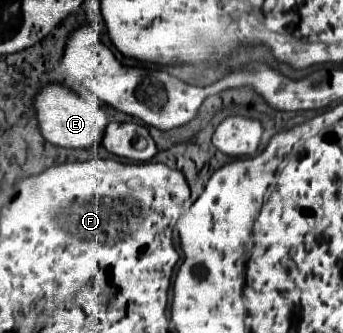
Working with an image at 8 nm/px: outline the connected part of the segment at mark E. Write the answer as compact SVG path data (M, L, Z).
M46 83L38 91L34 97L34 109L36 109L36 119L40 125L42 137L58 147L88 149L96 141L102 139L104 129L108 125L108 117L98 103L84 101L72 89L68 89L66 85L60 85L60 83Z

